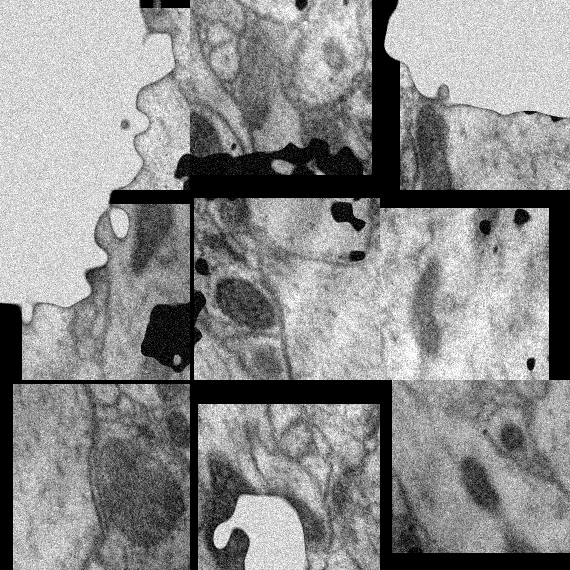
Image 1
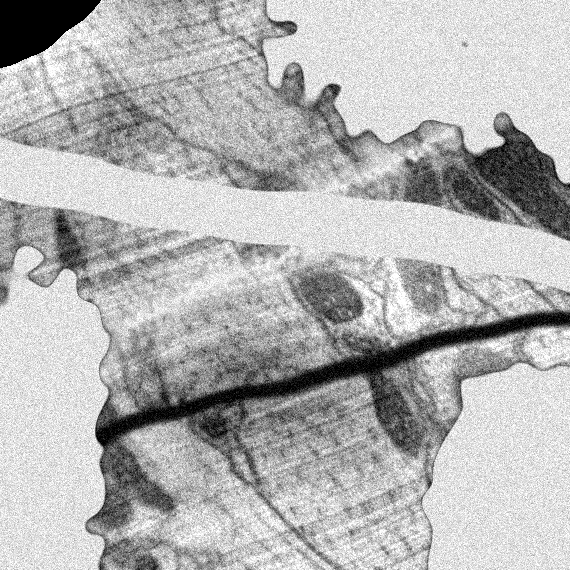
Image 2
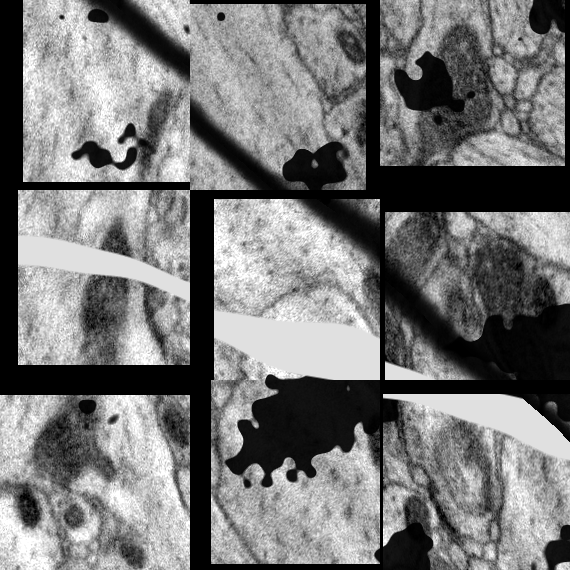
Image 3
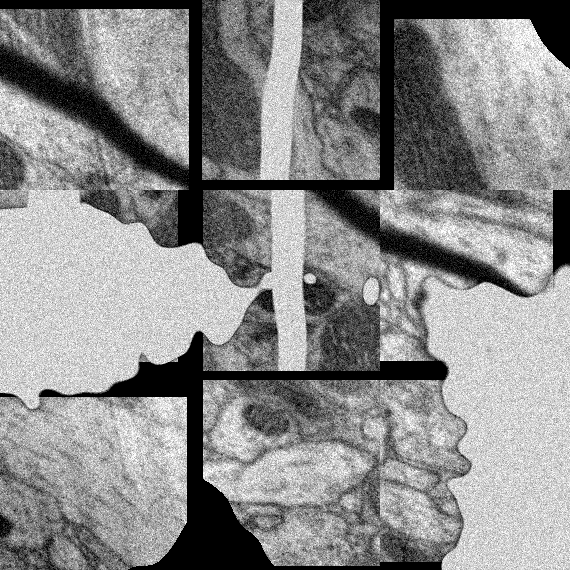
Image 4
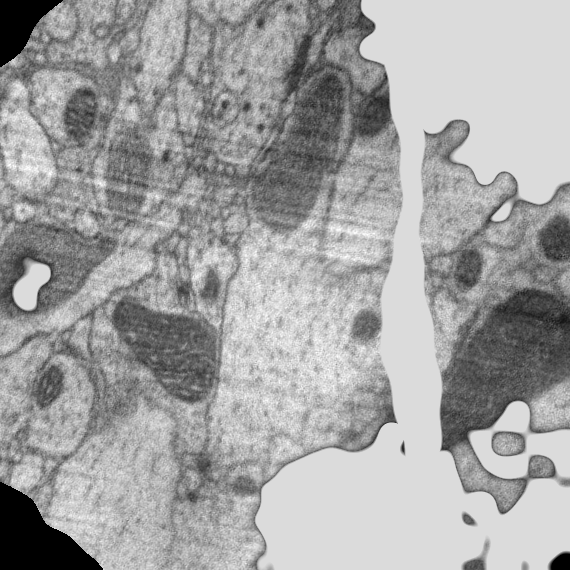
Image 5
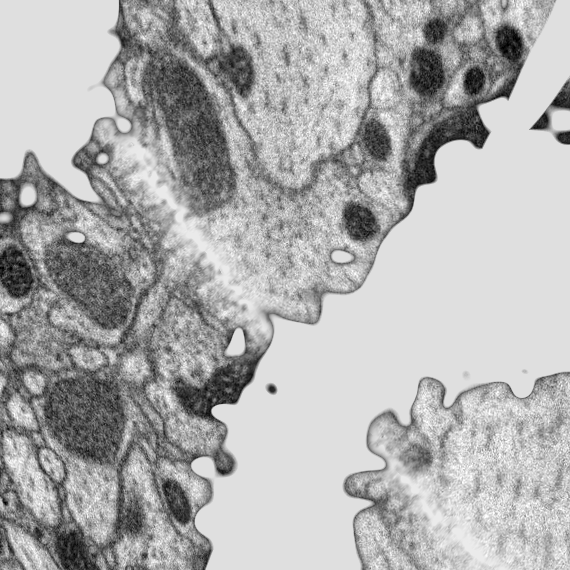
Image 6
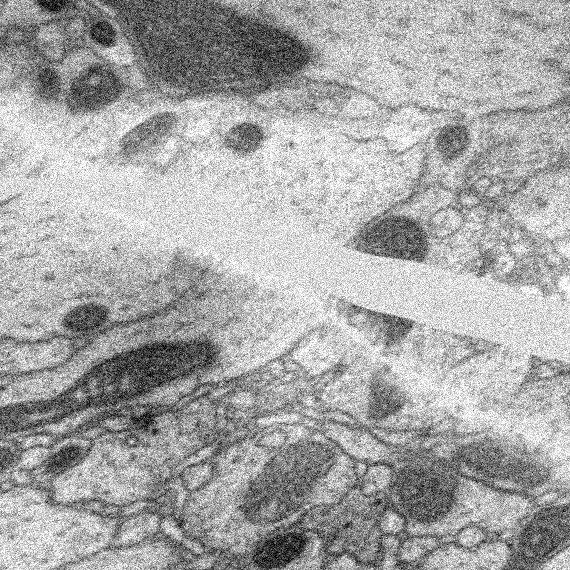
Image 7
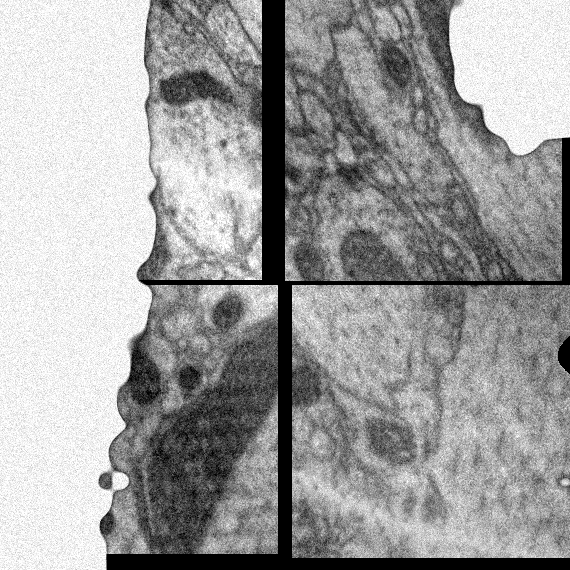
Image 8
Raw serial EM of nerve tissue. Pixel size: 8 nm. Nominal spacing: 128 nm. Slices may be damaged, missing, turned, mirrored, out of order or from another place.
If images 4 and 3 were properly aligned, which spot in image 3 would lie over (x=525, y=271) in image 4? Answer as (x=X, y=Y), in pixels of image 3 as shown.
(x=273, y=508)

